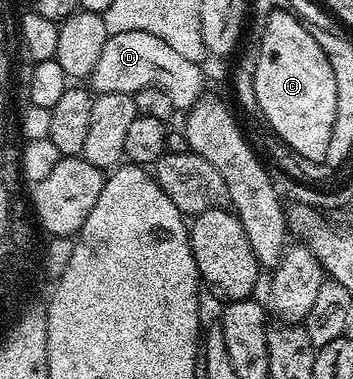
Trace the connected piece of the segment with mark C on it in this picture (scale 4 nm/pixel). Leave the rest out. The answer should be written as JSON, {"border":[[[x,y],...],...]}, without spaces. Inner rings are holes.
{"border":[[[273,16],[273,20],[269,20],[265,48],[261,48],[261,60],[255,69],[254,88],[264,123],[274,137],[295,154],[303,154],[303,158],[324,161],[327,145],[331,143],[331,126],[335,126],[333,72],[329,72],[329,63],[325,56],[321,56],[321,46],[313,44],[313,38],[305,36],[302,28],[297,28],[297,20],[289,20],[289,16]]]}

